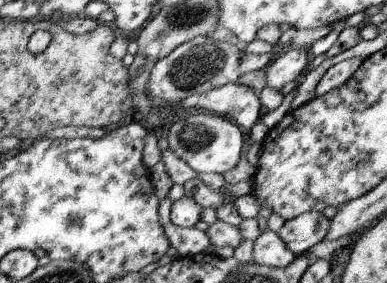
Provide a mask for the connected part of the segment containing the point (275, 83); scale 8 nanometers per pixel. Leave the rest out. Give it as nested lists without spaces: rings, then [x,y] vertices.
[[[293,49],[279,55],[273,63],[265,67],[265,87],[281,91],[285,83],[295,81],[297,77],[307,73],[311,61],[309,49]]]

